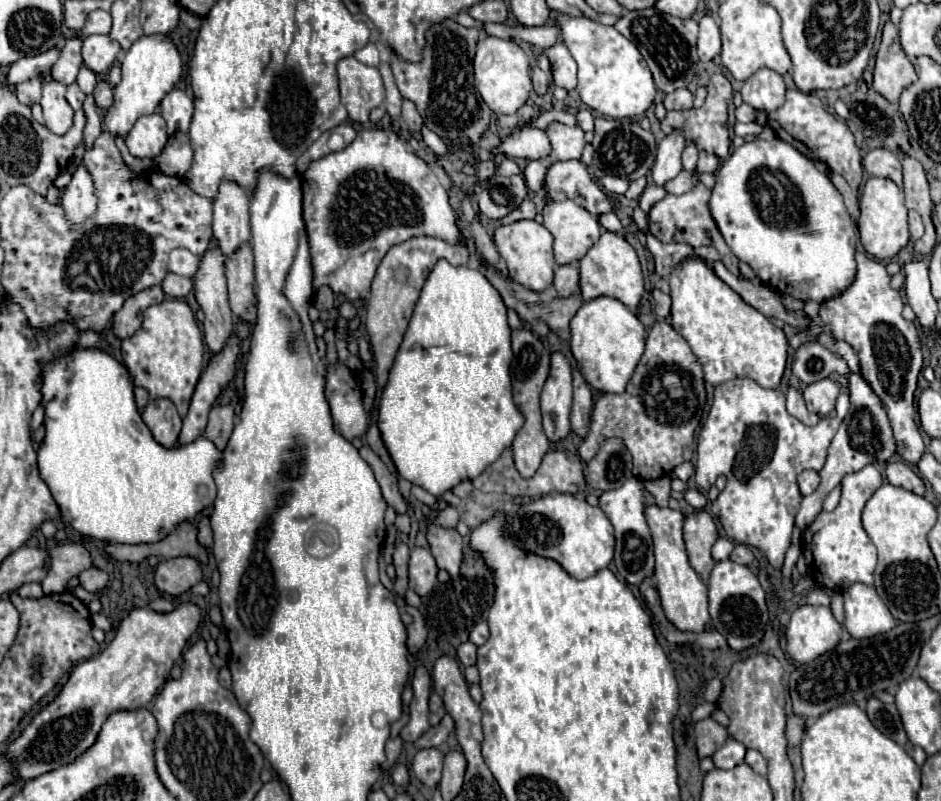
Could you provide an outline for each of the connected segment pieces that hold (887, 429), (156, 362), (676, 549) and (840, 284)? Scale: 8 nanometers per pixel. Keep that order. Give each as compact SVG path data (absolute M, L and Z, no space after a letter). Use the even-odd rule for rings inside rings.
M850 374L848 382L850 382L850 388L848 388L850 390L850 410L848 410L846 418L842 420L834 440L830 442L826 464L820 470L820 478L822 478L820 486L816 488L814 494L810 494L802 500L800 512L796 516L796 526L800 530L804 530L822 512L824 498L840 484L840 480L846 474L858 472L868 464L878 464L878 462L886 464L898 454L896 452L896 440L894 440L894 434L892 434L892 426L890 426L886 410L884 410L882 402L878 400L878 396L874 394L874 390L866 384L866 380L862 380L860 374Z
M165 299L156 306L150 306L144 312L140 330L122 340L122 358L136 386L148 388L150 384L152 394L154 380L154 398L168 398L176 406L176 394L182 394L182 384L194 384L198 380L204 360L202 332L188 304L178 299Z
M648 504L644 508L644 516L652 534L652 544L654 544L654 578L656 578L656 588L662 598L662 608L664 614L678 630L694 630L702 632L706 622L710 620L708 614L708 594L706 594L706 584L700 580L700 576L694 572L694 568L688 562L688 554L684 550L684 540L682 540L682 524L684 524L684 514L680 510L670 510L670 508L660 508L656 504Z
M765 126L752 142L736 148L716 172L716 186L712 188L710 212L718 224L726 244L738 260L750 264L756 276L782 294L792 294L796 300L824 302L830 296L844 292L856 272L856 224L842 204L842 196L830 178L814 166L792 144L782 142L774 131Z

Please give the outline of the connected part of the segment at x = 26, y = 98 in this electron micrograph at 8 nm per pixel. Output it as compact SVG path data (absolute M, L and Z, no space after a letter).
M32 78L32 80L26 80L26 82L18 84L16 96L18 96L18 100L20 100L22 104L32 106L32 104L40 102L40 96L42 96L42 94L40 94L40 88L42 88L40 78Z

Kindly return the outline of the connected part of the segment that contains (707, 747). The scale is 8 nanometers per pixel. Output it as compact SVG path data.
M712 718L696 722L694 732L696 732L696 748L700 758L712 756L728 740L728 730L718 722L714 722Z

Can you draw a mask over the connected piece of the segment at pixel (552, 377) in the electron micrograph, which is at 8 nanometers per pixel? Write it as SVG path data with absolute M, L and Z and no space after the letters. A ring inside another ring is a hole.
M552 352L552 366L542 388L544 432L550 442L562 440L570 432L572 408L572 368L562 352Z

